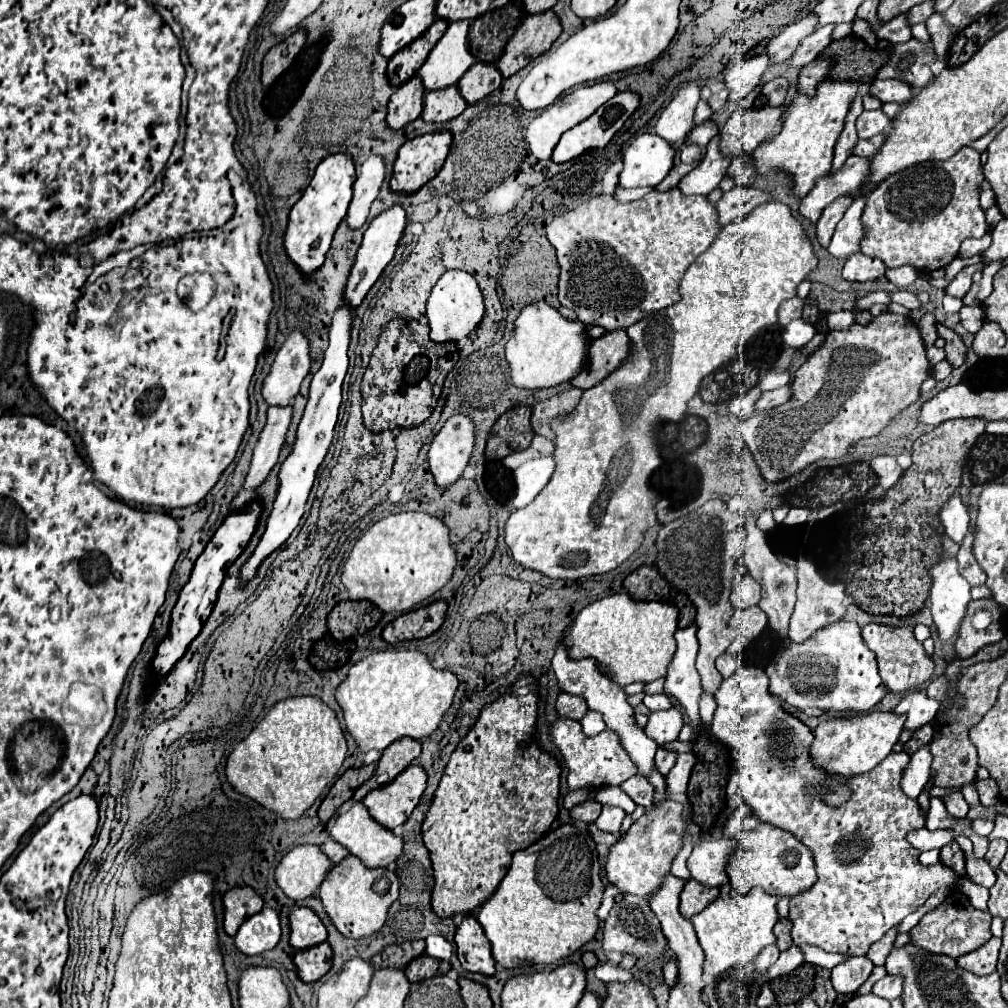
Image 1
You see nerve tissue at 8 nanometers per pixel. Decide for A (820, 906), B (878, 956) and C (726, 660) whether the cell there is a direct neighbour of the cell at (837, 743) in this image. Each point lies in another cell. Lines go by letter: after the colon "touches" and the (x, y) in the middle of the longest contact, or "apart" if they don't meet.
A: touches (812, 758)
B: apart
C: apart

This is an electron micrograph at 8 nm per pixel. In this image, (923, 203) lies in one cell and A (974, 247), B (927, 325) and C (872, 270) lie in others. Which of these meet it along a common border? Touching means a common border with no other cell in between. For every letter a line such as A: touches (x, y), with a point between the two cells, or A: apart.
A: touches (968, 238)
B: apart
C: touches (875, 257)

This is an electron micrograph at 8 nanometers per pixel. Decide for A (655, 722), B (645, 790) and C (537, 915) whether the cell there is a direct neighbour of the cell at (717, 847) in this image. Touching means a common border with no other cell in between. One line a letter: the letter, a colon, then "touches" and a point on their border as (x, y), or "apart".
A: apart
B: apart
C: apart

